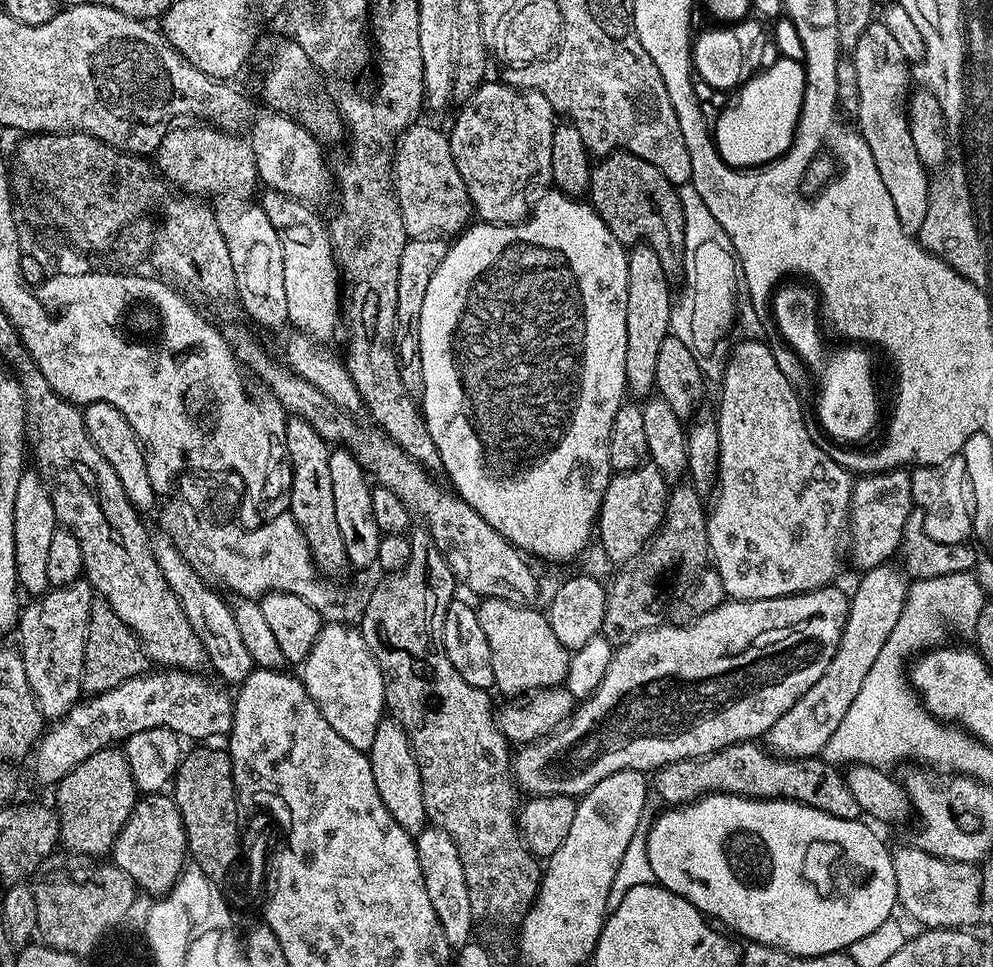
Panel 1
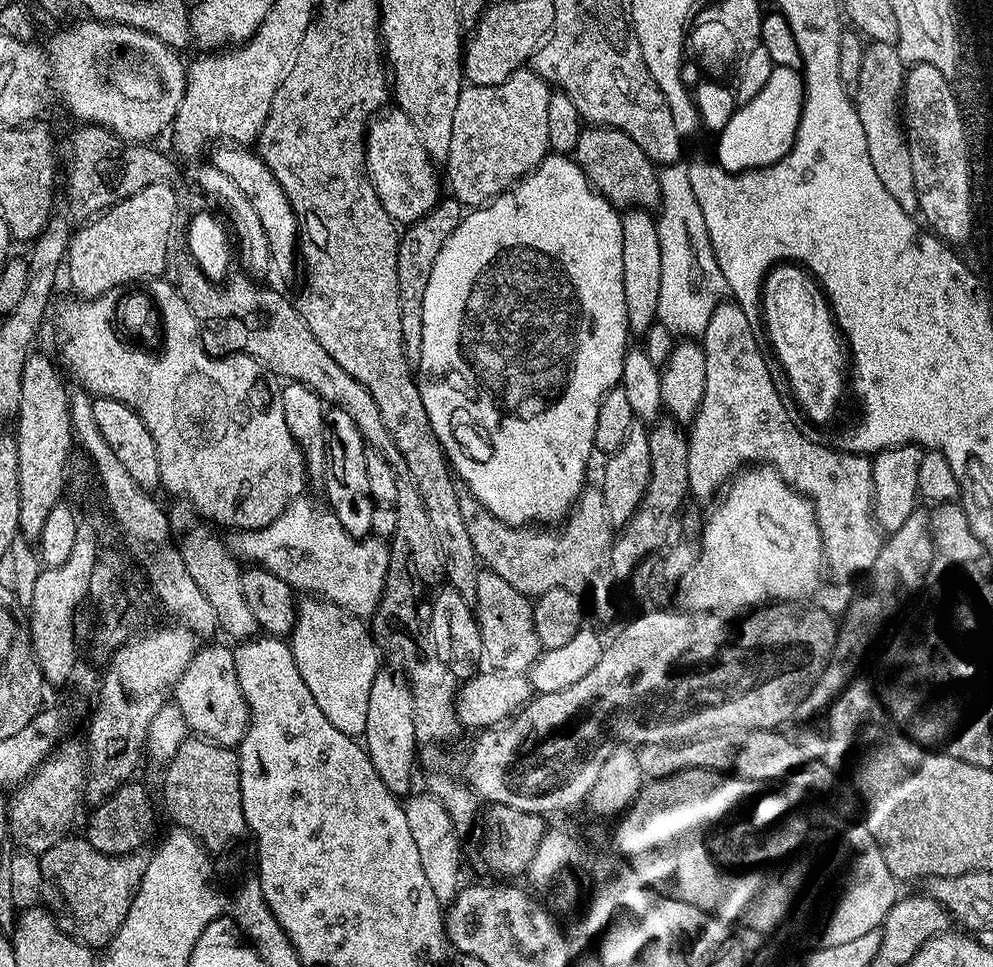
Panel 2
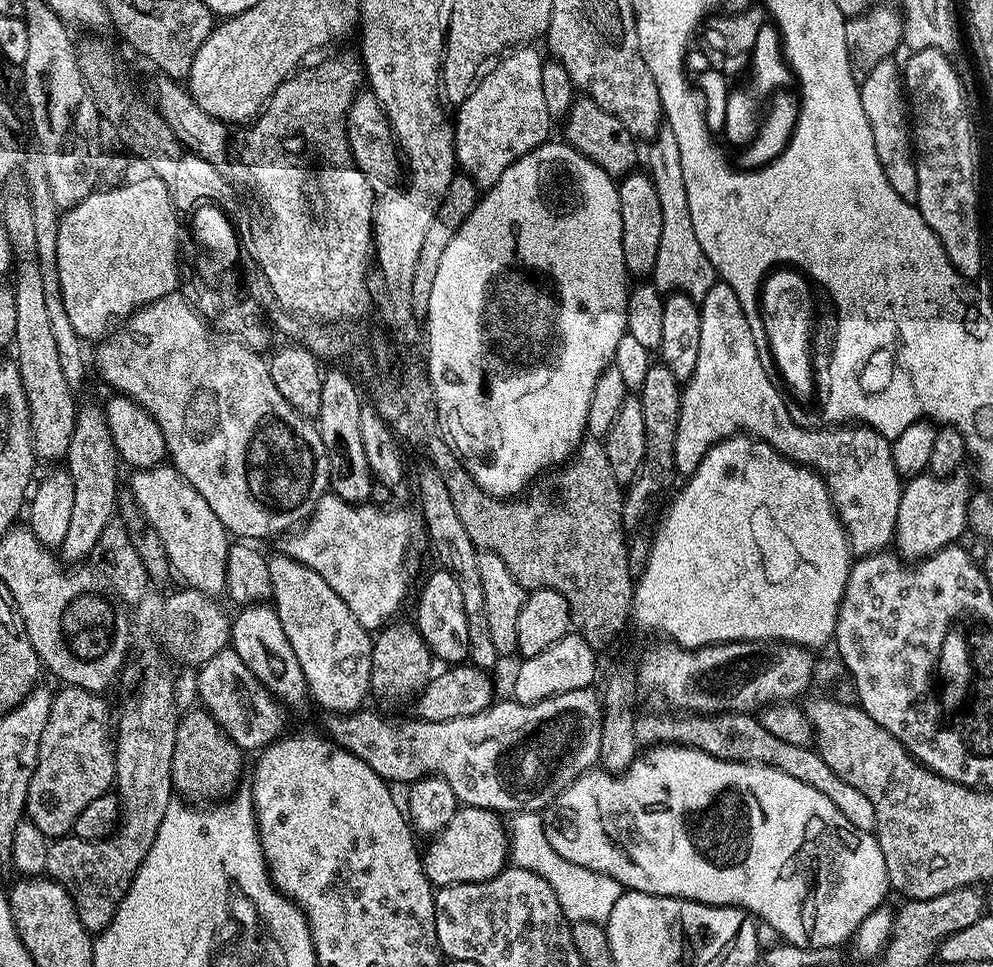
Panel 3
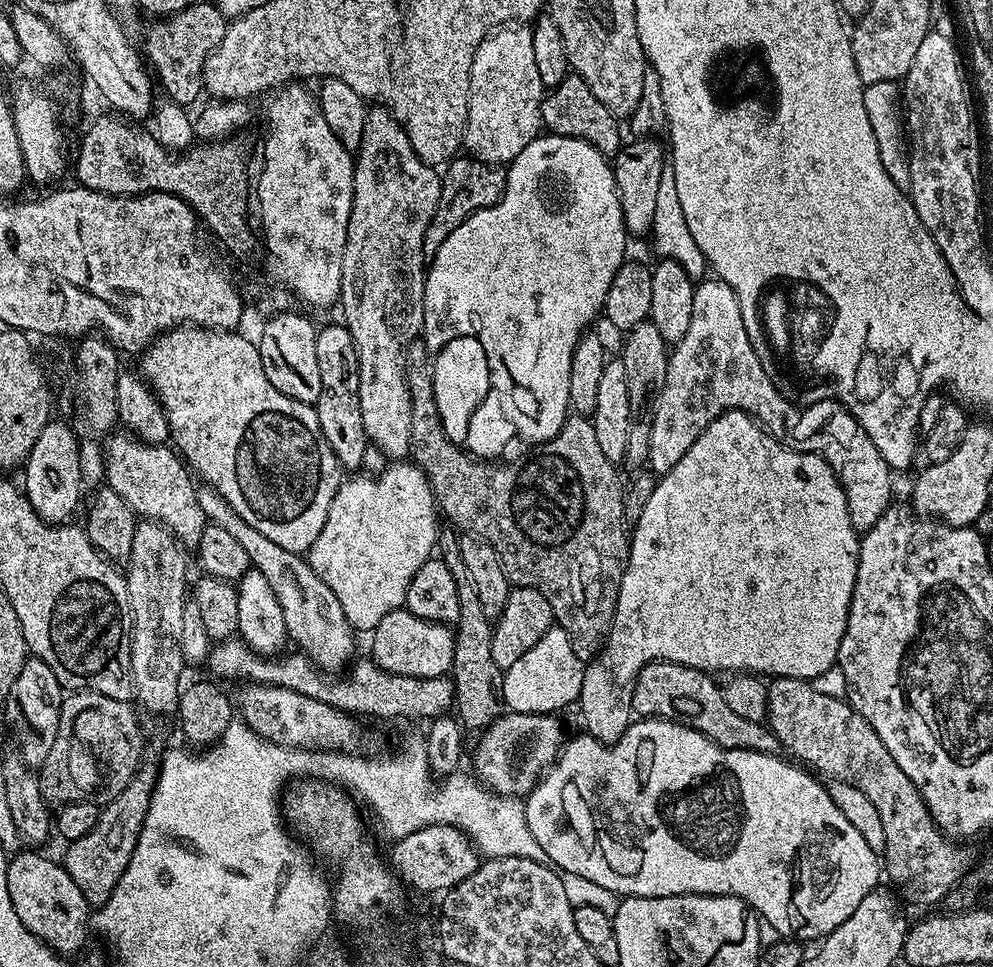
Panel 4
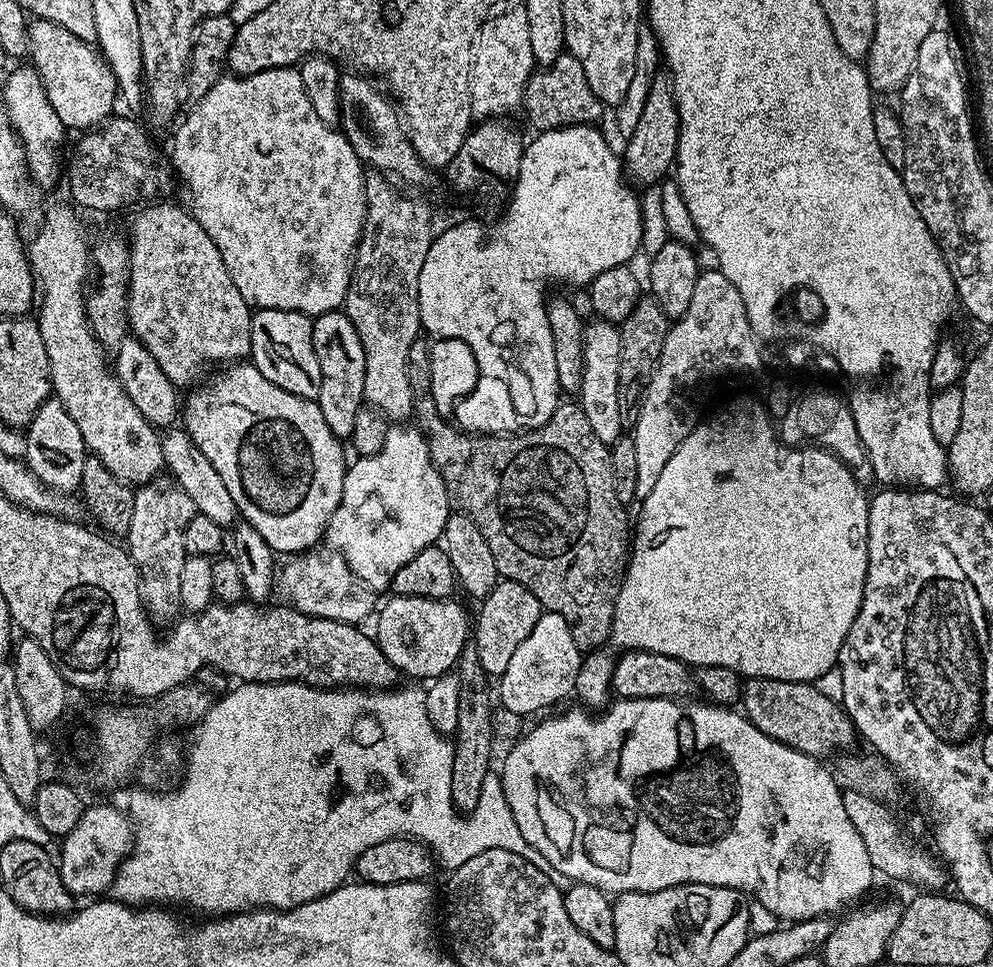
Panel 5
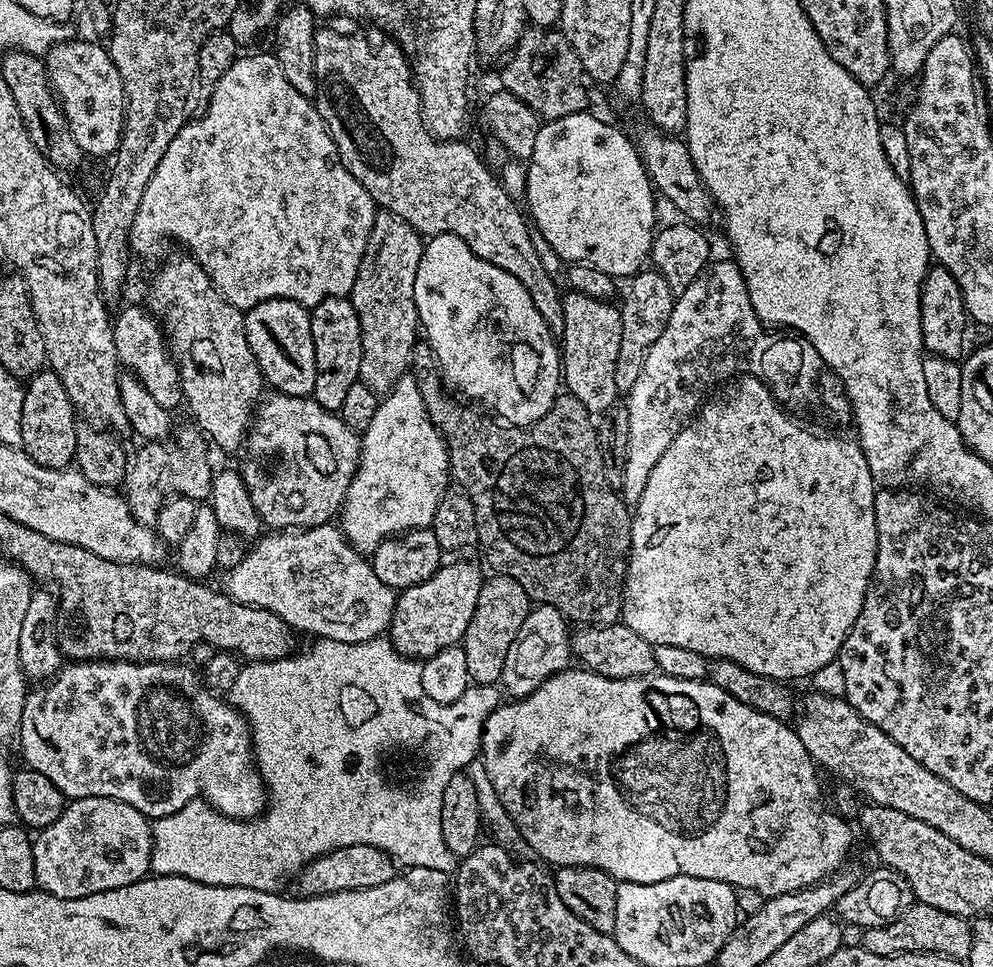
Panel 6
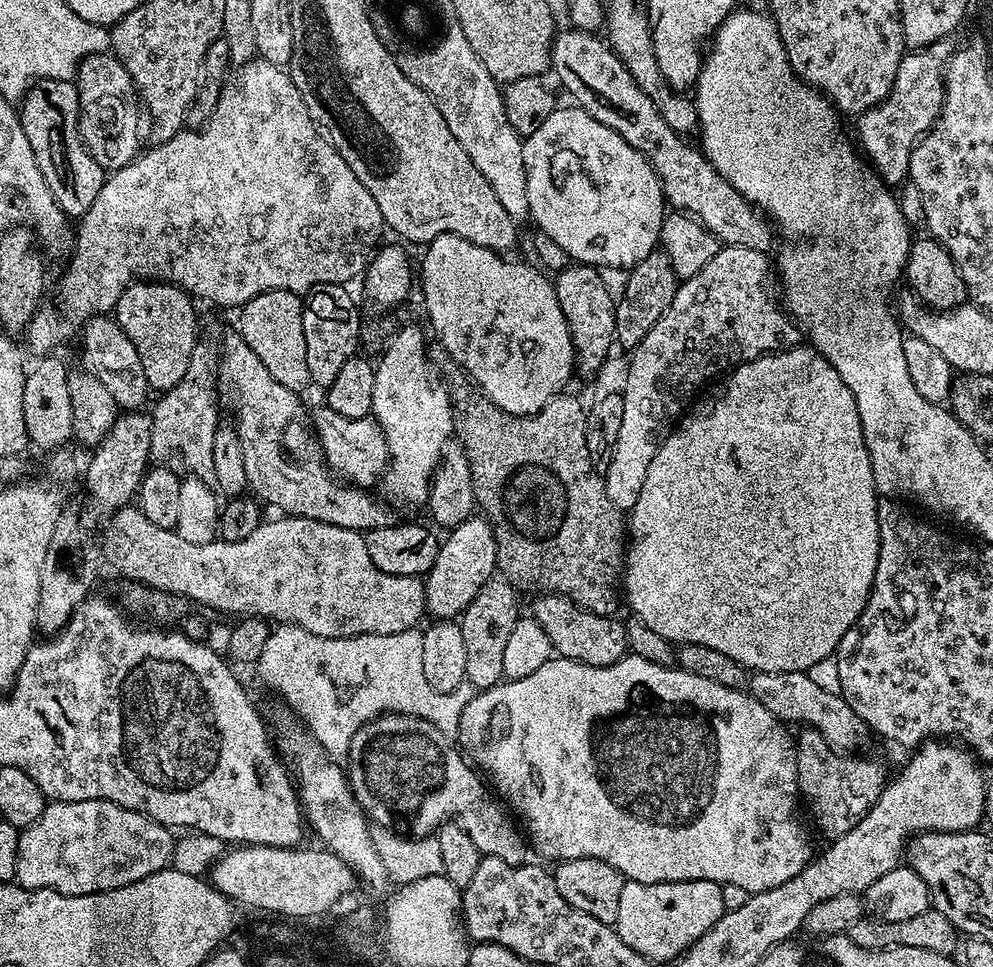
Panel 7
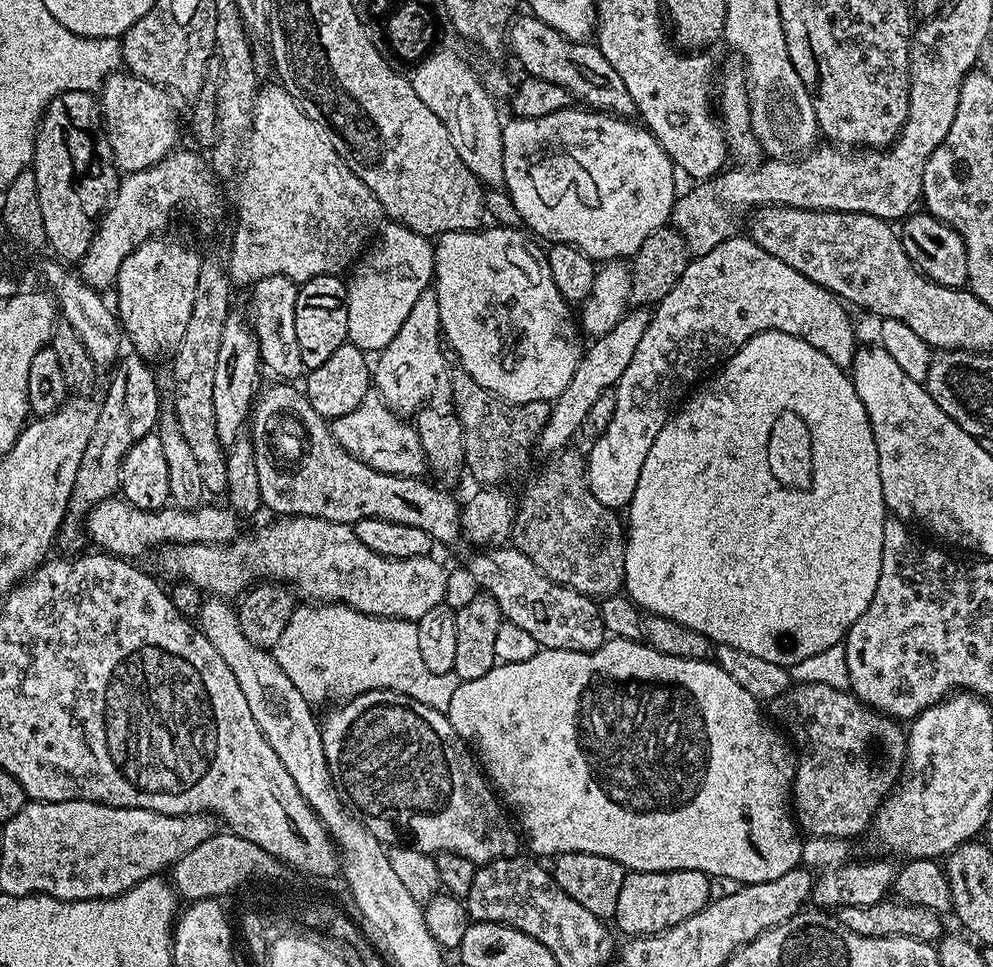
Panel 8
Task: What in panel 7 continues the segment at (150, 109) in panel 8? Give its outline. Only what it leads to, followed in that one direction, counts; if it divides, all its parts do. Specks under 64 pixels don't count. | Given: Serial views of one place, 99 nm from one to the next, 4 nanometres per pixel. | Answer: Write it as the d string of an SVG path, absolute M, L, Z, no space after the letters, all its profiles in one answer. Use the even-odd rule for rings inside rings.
M99 52L81 62L76 71L74 83L80 95L80 137L92 151L94 162L98 162L105 170L124 168L136 159L140 148L140 120L142 124L142 105L140 93L132 85L130 74L122 66L122 62L108 52Z

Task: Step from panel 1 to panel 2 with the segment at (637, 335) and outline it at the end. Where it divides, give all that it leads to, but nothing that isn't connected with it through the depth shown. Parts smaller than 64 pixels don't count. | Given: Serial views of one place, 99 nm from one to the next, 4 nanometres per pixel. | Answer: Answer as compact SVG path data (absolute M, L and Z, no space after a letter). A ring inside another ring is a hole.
M633 208L625 211L622 216L622 278L624 279L624 293L628 307L628 331L632 334L643 334L650 330L650 326L657 323L658 286L662 278L662 250L658 238L656 216L651 211Z

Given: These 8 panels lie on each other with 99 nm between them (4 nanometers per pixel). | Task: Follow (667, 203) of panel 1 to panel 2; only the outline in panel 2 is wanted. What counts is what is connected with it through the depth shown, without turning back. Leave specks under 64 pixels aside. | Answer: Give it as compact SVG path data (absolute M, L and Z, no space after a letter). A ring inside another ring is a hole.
M603 126L581 127L574 159L586 174L588 181L592 183L592 187L617 209L652 210L659 205L658 178L660 173L657 165L654 164L648 168L653 163L652 160L646 154L642 154L642 146L638 146L638 142L634 142L634 138L630 138L622 130Z

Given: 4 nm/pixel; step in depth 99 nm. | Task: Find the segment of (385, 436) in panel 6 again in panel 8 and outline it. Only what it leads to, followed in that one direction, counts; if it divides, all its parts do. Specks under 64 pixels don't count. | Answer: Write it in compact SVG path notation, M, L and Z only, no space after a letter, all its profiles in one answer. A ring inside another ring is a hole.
M427 290L418 295L398 334L390 344L378 352L374 360L374 388L397 416L415 417L440 387L445 387L449 361L444 361L438 298L435 291ZM440 344L441 348L440 349Z

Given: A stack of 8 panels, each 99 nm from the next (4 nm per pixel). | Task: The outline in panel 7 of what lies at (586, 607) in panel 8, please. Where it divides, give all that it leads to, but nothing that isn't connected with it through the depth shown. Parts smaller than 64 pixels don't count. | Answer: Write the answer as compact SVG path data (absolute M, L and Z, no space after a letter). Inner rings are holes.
M540 594L532 604L531 619L546 630L553 653L566 660L577 660L586 666L610 666L626 655L626 624L620 618L599 616L585 608L579 608L565 596Z

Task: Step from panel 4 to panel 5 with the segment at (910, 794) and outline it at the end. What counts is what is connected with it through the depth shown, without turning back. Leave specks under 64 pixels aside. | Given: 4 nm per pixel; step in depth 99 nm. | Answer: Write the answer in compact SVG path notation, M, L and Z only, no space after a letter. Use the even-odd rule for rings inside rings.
M764 676L748 678L743 681L739 703L744 704L743 715L747 716L748 721L754 726L758 726L758 730L762 730L762 734L766 734L807 756L825 758L824 756L830 755L831 752L837 751L836 753L839 753L844 750L839 750L839 748L846 747L852 739L857 739L858 736L856 727L852 725L851 718L844 710L843 703L826 698L826 694L822 694L822 690L818 690L815 683L812 682L806 684L782 682L781 680L767 680Z

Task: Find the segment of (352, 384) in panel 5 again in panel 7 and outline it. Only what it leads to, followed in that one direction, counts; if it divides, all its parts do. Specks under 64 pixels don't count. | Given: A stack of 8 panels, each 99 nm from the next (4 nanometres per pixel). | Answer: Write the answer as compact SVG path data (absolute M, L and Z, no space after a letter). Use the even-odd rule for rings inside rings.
M315 284L303 297L302 334L306 334L306 370L308 379L320 390L327 390L330 382L342 370L351 356L357 355L362 344L362 319L356 300L342 284Z

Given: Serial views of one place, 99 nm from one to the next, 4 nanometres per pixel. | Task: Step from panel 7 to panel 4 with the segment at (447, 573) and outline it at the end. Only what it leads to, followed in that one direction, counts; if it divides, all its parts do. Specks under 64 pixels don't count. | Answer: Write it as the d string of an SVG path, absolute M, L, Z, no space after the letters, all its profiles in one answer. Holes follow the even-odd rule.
M400 607L386 614L375 628L371 629L370 636L372 636L371 659L390 674L430 679L435 676L447 677L451 673L456 638L453 629L447 624L435 624L426 618L418 618L407 608Z

